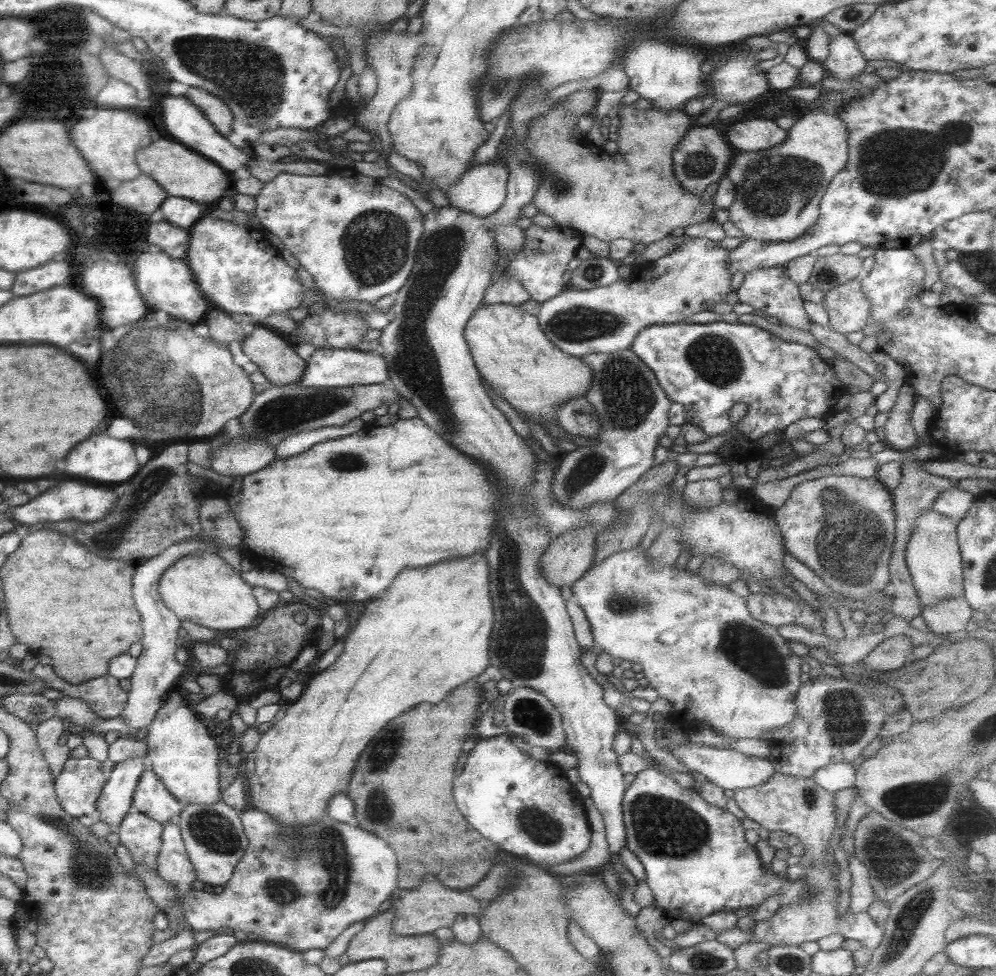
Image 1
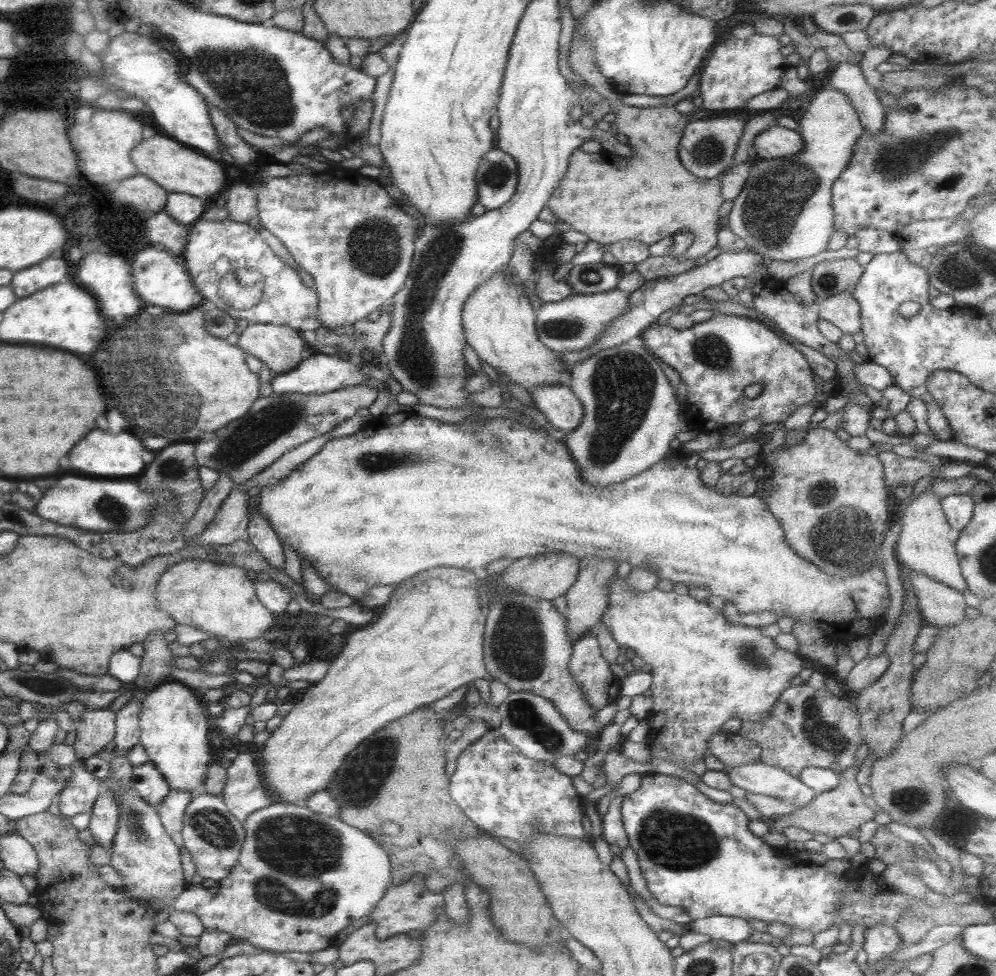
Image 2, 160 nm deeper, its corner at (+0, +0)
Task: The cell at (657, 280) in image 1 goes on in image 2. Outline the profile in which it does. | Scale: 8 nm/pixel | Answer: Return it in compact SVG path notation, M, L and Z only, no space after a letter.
M614 288L607 292L595 294L571 294L559 302L542 303L534 311L535 334L539 342L555 353L572 353L592 345L604 328L617 317L620 317L628 301L628 292Z

